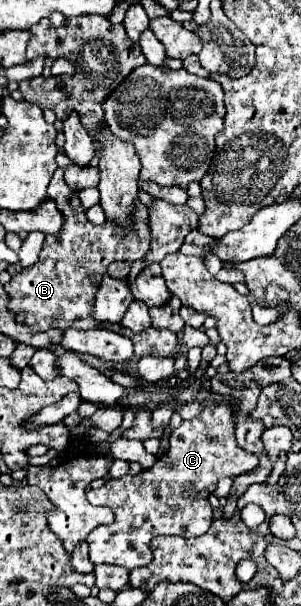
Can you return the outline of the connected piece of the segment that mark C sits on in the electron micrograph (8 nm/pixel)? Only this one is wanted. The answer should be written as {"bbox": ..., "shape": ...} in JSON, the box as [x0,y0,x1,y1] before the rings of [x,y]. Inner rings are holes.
{"bbox":[87,404,259,570],"shape":[[[219,404],[219,406],[205,406],[203,412],[193,418],[185,420],[169,438],[169,448],[167,452],[151,466],[151,470],[143,470],[137,476],[121,476],[117,480],[107,480],[103,486],[91,488],[87,492],[87,500],[93,506],[105,506],[113,510],[115,522],[109,526],[97,526],[89,536],[89,558],[93,564],[117,564],[125,566],[129,570],[145,566],[153,560],[151,552],[151,540],[157,536],[165,534],[175,534],[175,536],[201,536],[209,530],[211,520],[213,520],[213,508],[207,502],[207,496],[215,490],[219,478],[229,476],[235,478],[243,472],[251,472],[253,468],[259,466],[259,456],[245,452],[239,448],[235,440],[235,422],[233,422],[233,408],[229,404]]]}

